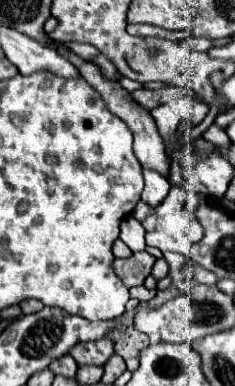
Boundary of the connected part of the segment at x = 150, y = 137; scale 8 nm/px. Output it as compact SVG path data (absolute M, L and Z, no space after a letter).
M57 49L57 51L59 51L63 57L67 57L67 59L81 71L81 77L101 93L101 97L103 97L103 101L107 103L109 111L115 113L119 119L123 119L123 121L129 125L129 129L131 129L131 133L133 133L133 137L135 137L133 149L135 149L135 155L137 155L137 159L141 161L141 165L143 165L143 167L151 167L153 171L159 171L159 175L163 175L163 177L169 177L171 161L169 161L169 157L165 155L163 139L161 139L161 135L159 135L159 131L157 131L157 125L155 125L151 113L149 113L147 109L143 109L137 101L133 101L133 97L131 97L123 87L119 87L119 83L107 81L107 79L101 75L99 67L95 67L93 63L89 63L89 61L77 57L77 55L73 55L73 53L67 51L67 49Z

